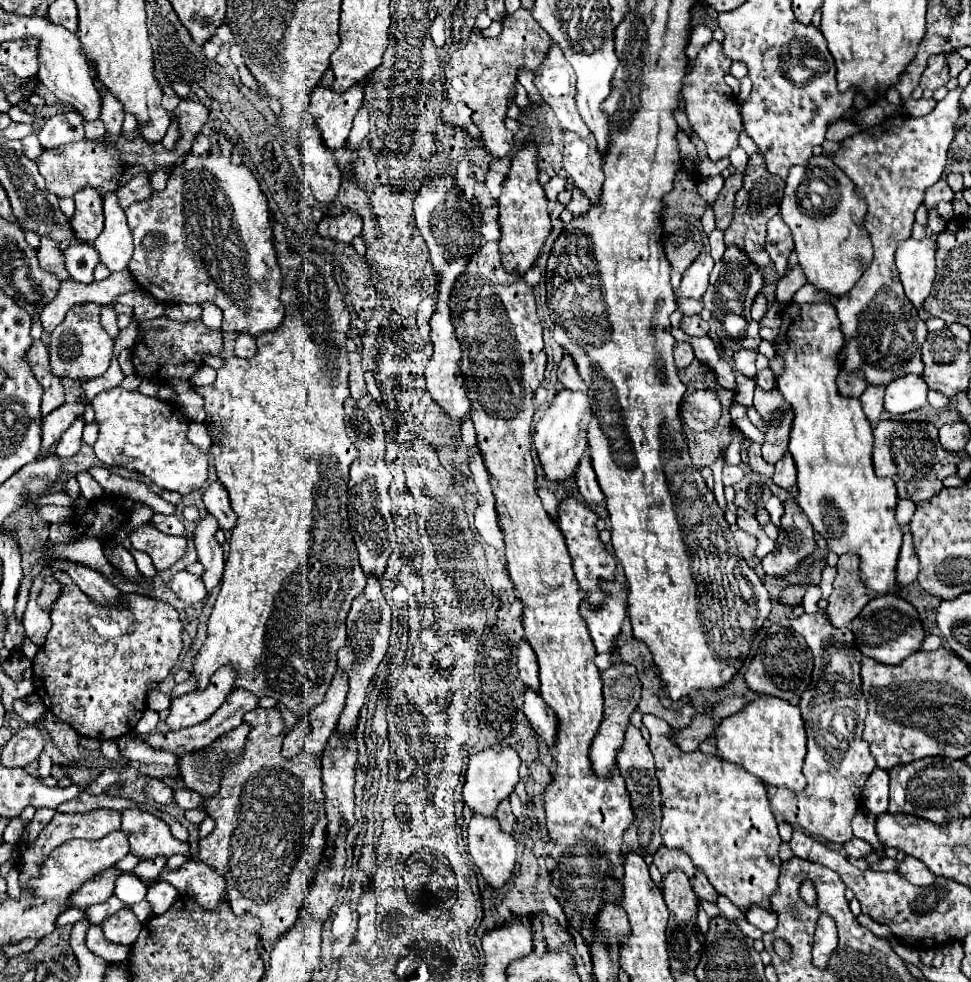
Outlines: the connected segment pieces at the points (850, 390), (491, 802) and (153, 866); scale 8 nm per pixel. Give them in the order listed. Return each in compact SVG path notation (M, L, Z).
M846 369L840 371L836 383L838 383L840 393L846 395L846 397L860 397L866 389L864 377L860 377L860 373L848 373Z
M496 743L496 745L488 747L488 749L472 755L468 771L466 771L466 783L462 787L464 803L474 813L492 817L498 803L514 791L514 787L518 783L518 767L520 767L520 757L518 757L518 751L512 745Z
M166 857L144 859L144 861L140 861L140 863L134 867L134 873L138 873L140 877L148 877L148 881L152 883L152 881L158 877L160 869L164 869L164 865L166 865Z

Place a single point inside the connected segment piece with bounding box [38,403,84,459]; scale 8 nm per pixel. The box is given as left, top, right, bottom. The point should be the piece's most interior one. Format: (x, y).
(55, 423)

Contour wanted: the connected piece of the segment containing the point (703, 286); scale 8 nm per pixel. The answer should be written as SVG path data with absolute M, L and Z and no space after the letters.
M700 253L694 263L684 271L682 283L680 283L680 297L692 297L692 299L702 299L702 295L708 289L708 275L714 267L714 261L710 253Z

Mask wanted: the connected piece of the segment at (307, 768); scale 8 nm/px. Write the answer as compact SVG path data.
M256 707L244 715L244 723L250 725L244 753L238 757L238 761L220 761L220 789L202 801L202 809L214 819L216 829L198 843L198 853L202 861L212 865L226 879L226 895L232 911L236 915L250 911L262 921L260 937L264 947L270 947L298 919L298 911L302 909L308 895L308 885L316 875L318 861L322 859L326 825L324 793L320 761L312 761L312 757L308 757L304 751L294 759L286 759L280 753L284 739L284 719L278 707Z

